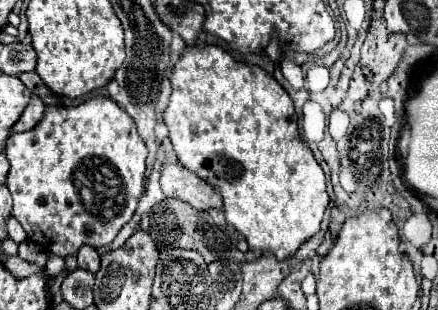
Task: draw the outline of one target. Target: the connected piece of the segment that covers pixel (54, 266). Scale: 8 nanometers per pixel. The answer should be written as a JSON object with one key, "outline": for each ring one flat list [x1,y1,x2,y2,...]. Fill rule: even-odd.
{"outline":[[48,254,48,262,46,262,46,270,50,276,56,276,58,272,64,270,64,258,56,256,56,254]]}

